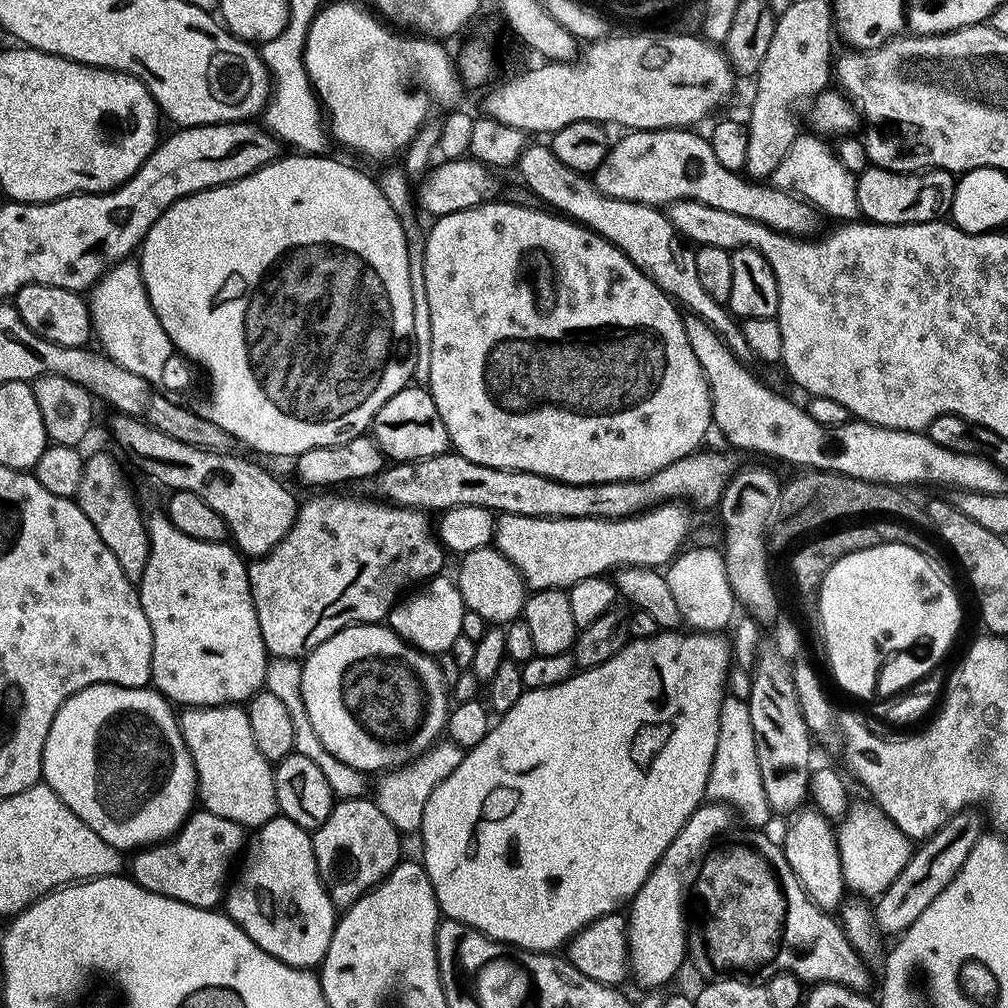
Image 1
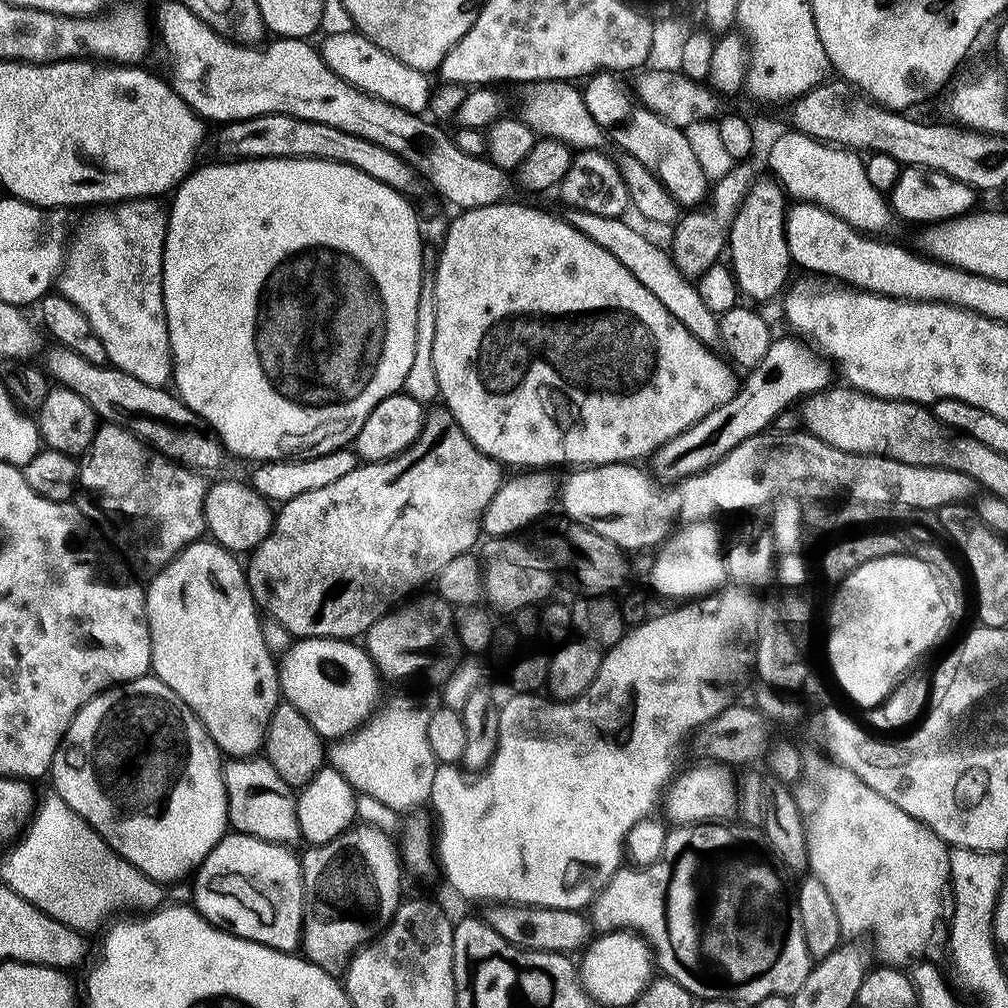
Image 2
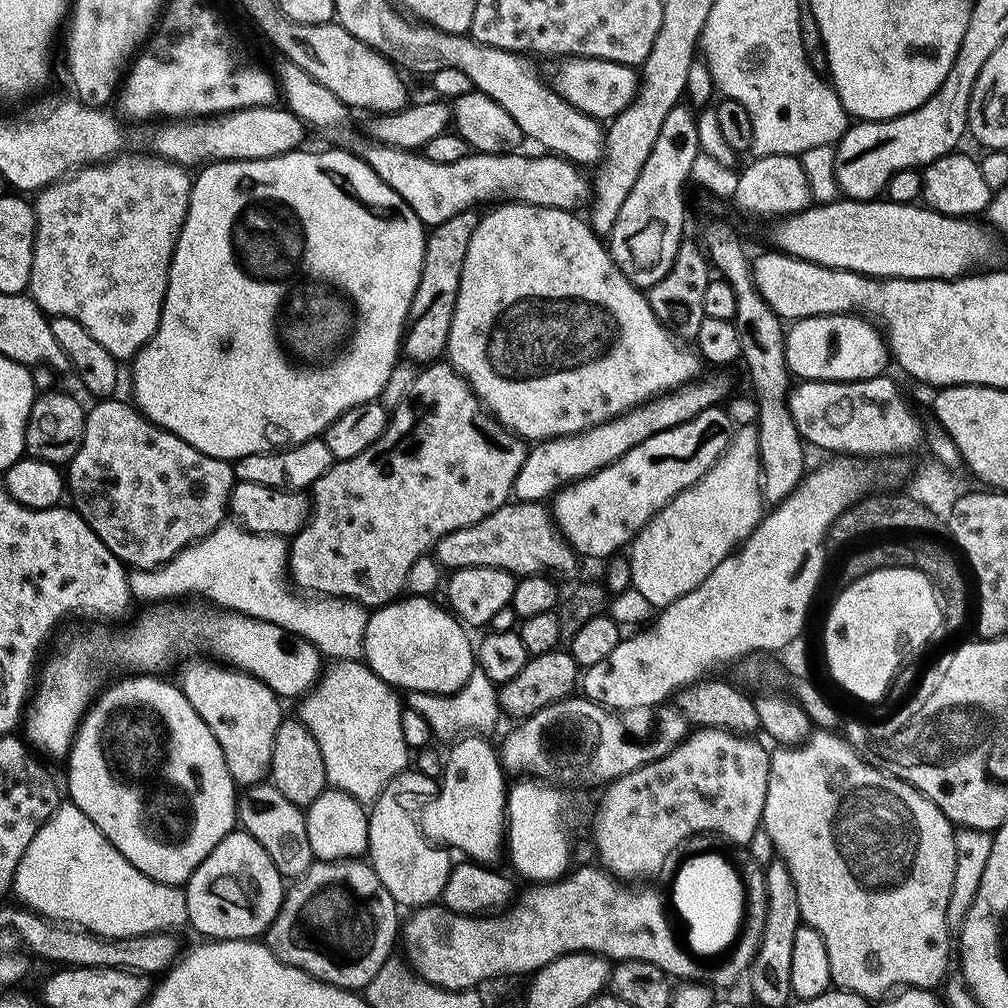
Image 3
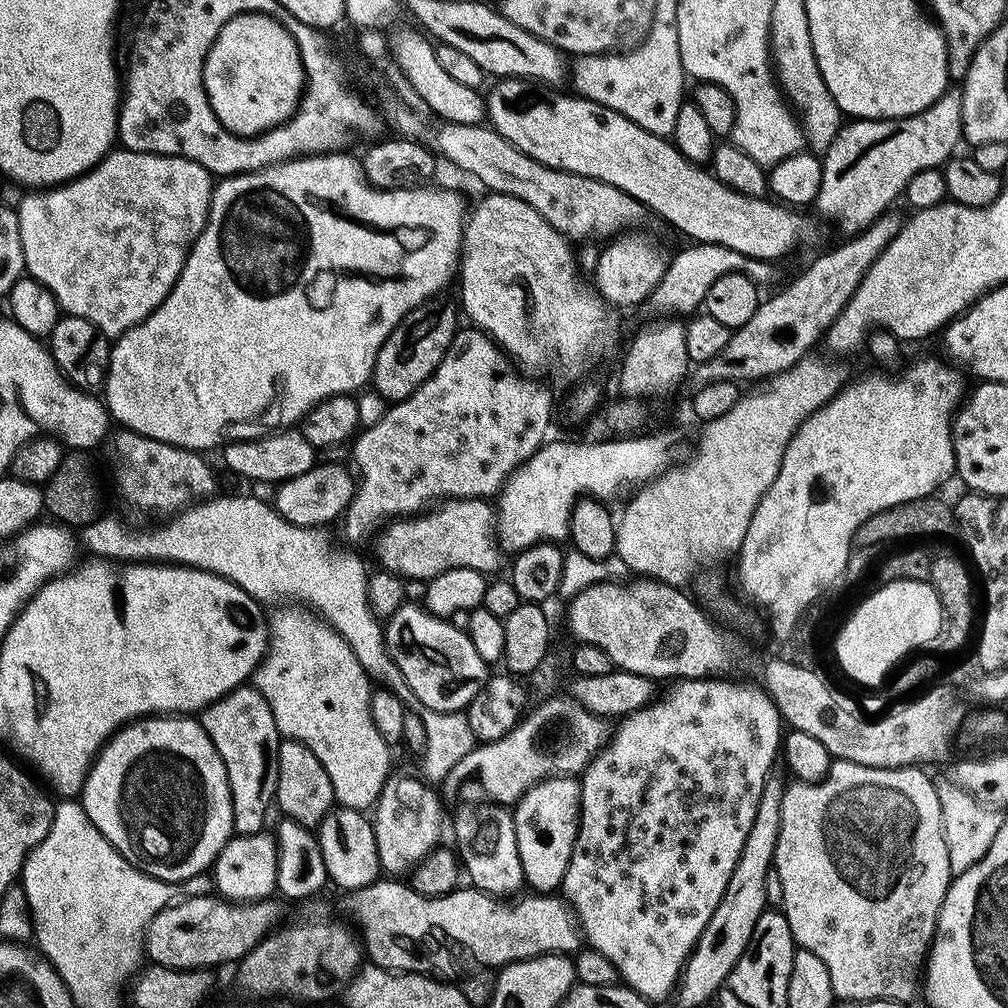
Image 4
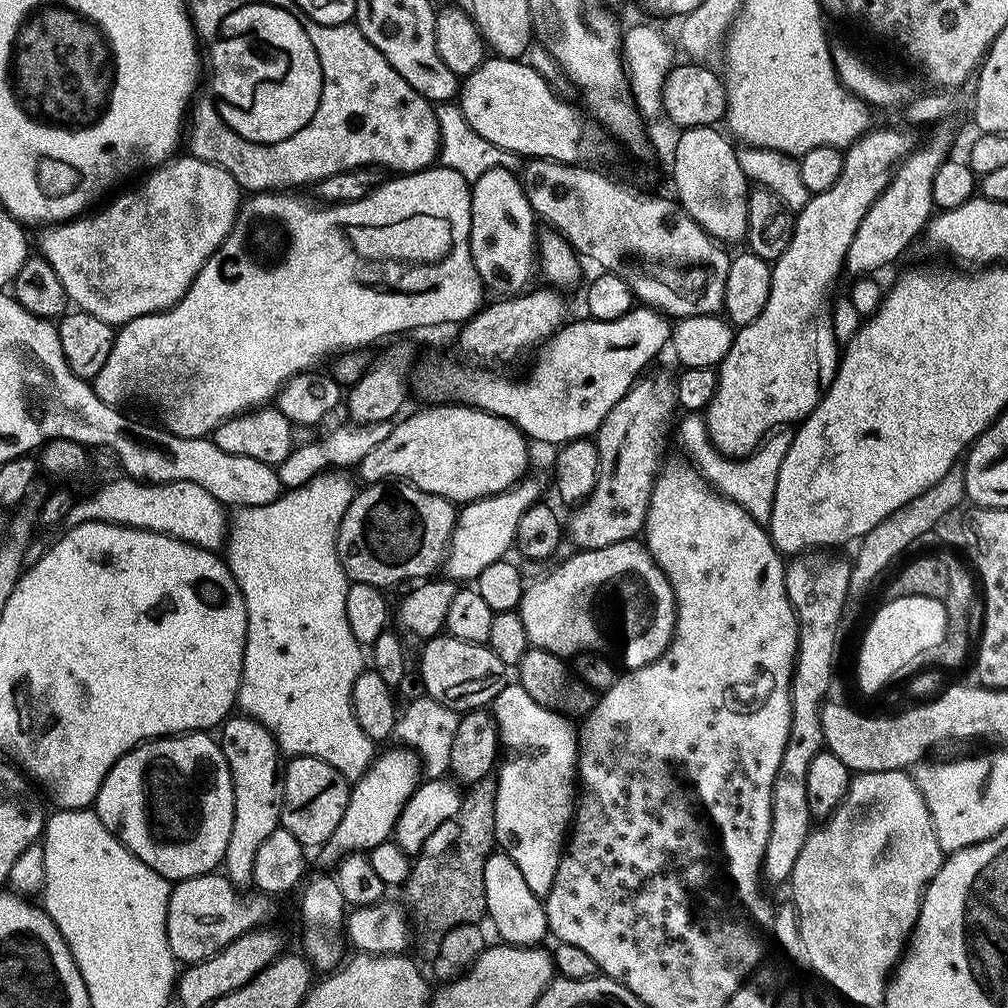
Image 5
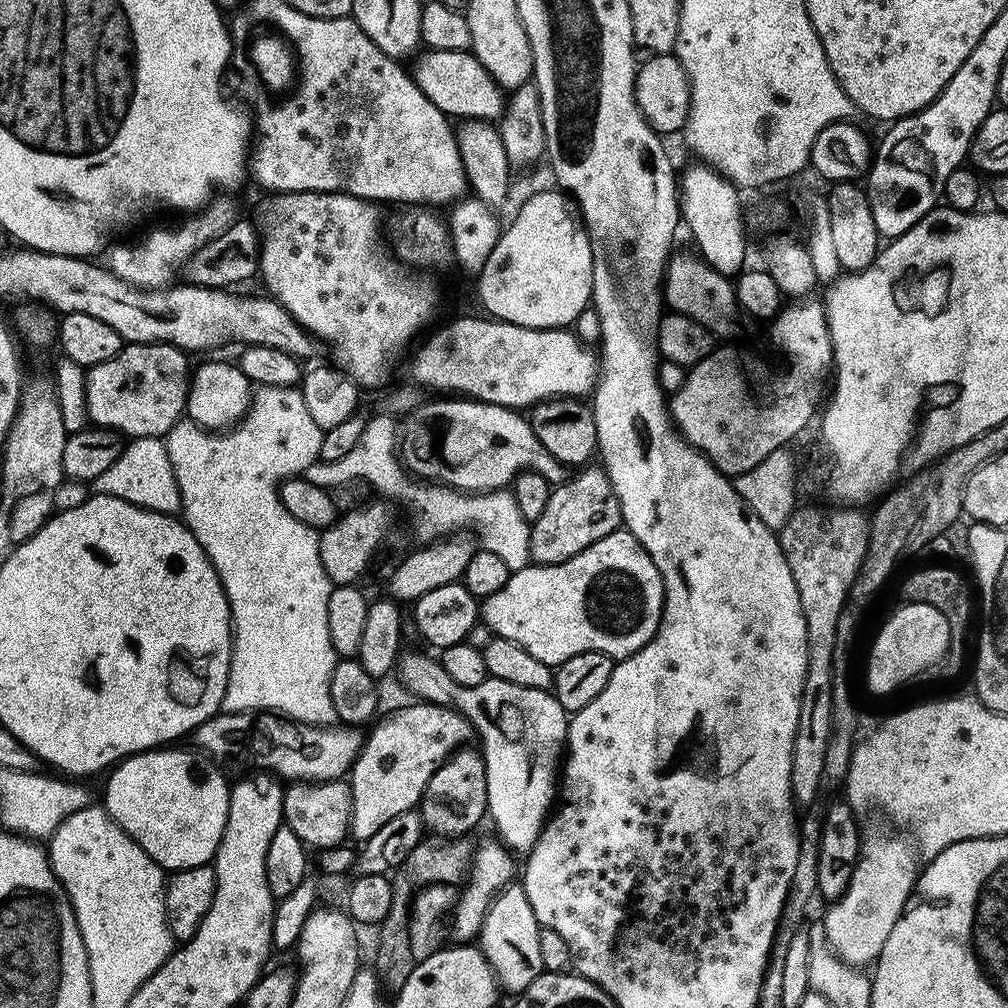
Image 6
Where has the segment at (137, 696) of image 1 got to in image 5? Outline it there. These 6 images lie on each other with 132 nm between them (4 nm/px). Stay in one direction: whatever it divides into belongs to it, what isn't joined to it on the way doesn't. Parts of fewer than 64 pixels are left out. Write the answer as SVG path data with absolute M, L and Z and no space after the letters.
M201 730L144 741L109 770L96 795L94 811L102 826L169 882L216 872L226 854L226 842L230 842L230 826L234 826L232 775L219 743L208 736Z

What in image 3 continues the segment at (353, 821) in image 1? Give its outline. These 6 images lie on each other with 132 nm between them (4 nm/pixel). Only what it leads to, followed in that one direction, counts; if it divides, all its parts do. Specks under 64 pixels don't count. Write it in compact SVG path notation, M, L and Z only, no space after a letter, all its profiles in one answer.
M360 858L354 860L316 860L301 876L295 877L287 885L284 901L280 903L280 909L274 918L274 922L268 927L266 943L268 949L284 964L301 968L303 972L308 972L315 980L321 980L330 986L338 986L339 988L345 988L347 992L359 993L361 990L367 988L370 982L374 982L374 974L378 974L378 970L382 970L382 966L393 955L392 947L395 944L397 947L398 929L402 924L402 916L399 916L396 911L398 911L398 905L394 898L391 897L390 890L382 884L381 879L378 878L378 874L375 873L370 863Z

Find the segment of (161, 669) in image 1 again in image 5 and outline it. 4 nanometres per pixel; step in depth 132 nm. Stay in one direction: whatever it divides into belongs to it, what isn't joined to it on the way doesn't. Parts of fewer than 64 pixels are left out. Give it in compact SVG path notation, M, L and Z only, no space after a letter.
M243 714L229 715L219 732L218 743L224 752L234 786L234 826L230 826L230 842L226 842L222 872L231 884L248 886L252 884L258 846L262 846L262 842L266 842L266 838L270 838L270 834L280 827L284 793L282 753L270 730Z

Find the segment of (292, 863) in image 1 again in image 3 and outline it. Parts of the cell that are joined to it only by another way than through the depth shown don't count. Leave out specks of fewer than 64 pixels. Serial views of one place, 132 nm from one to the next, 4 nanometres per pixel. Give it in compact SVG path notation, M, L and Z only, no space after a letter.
M243 830L227 832L186 881L188 924L213 941L263 937L278 914L285 891L285 877L255 838Z

